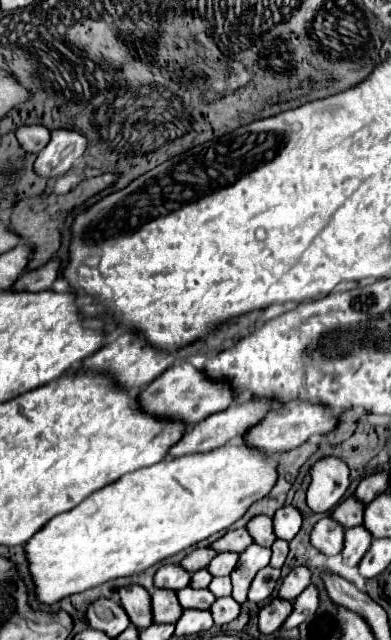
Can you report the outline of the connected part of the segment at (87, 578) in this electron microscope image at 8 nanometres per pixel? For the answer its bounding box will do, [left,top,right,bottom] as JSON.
[25,442,277,606]

